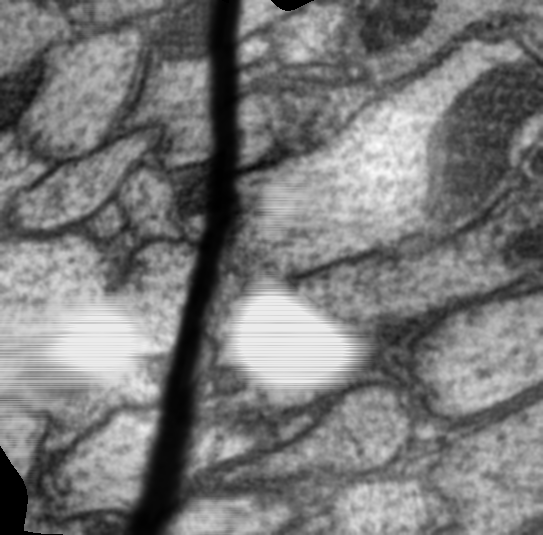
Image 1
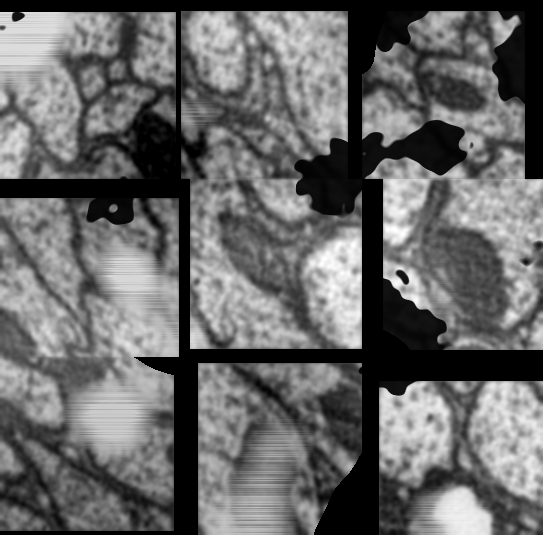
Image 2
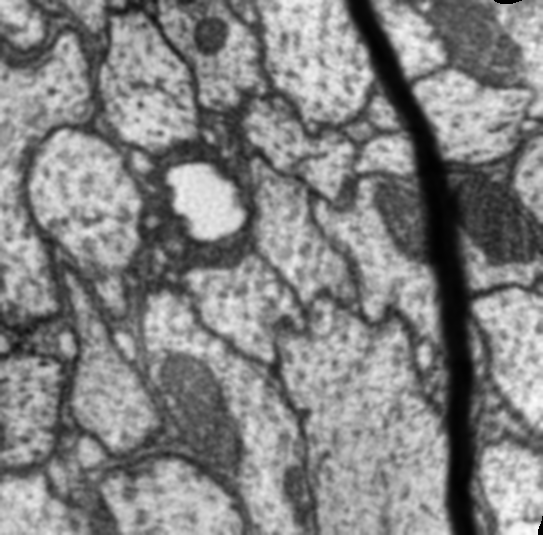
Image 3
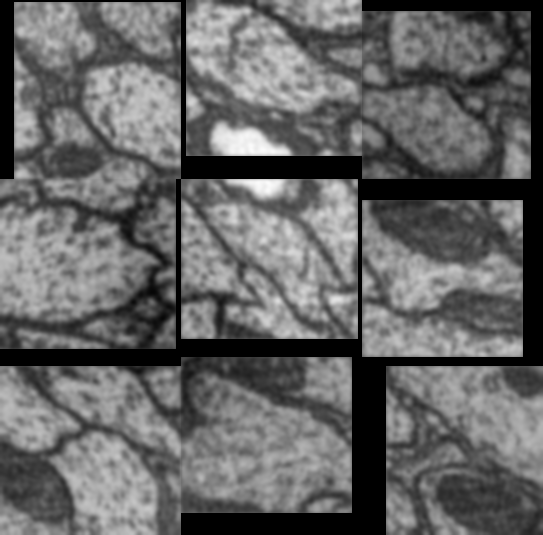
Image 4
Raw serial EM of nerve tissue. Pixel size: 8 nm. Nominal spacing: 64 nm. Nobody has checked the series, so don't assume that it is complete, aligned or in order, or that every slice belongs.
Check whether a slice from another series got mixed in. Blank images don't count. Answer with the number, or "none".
none

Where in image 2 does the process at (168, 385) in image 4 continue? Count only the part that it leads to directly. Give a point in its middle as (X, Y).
(114, 111)

